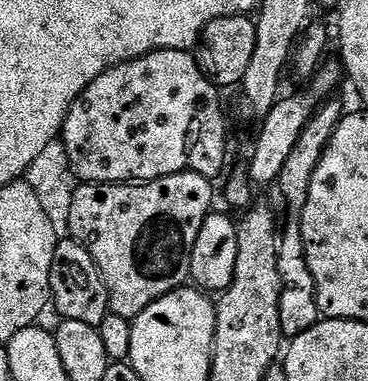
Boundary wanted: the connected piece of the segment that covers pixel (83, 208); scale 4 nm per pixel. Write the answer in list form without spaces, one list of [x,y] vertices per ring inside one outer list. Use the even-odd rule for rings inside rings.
[[[195,170],[137,184],[82,184],[72,197],[69,237],[81,242],[98,265],[110,293],[110,313],[134,319],[160,296],[180,290],[190,278],[192,252],[204,220],[212,212],[211,179]]]

